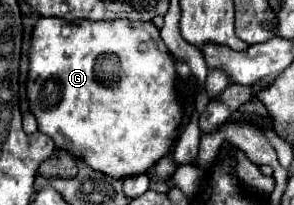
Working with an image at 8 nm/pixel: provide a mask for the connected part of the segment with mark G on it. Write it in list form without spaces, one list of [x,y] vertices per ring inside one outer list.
[[[43,17],[37,21],[35,29],[33,29],[33,41],[31,41],[31,65],[29,65],[29,79],[27,79],[27,95],[29,95],[29,107],[33,109],[35,117],[37,117],[37,125],[39,131],[47,133],[57,147],[67,149],[73,157],[79,157],[83,161],[87,161],[91,167],[95,167],[97,171],[103,171],[105,175],[117,177],[117,179],[125,179],[125,177],[133,177],[139,173],[145,173],[149,167],[153,167],[161,157],[165,157],[179,135],[181,123],[183,123],[183,103],[177,95],[177,75],[175,75],[175,59],[169,53],[169,49],[165,47],[159,29],[153,25],[153,21],[137,21],[133,23],[133,19],[119,19],[119,21],[63,21],[63,19],[55,19],[55,17]]]

